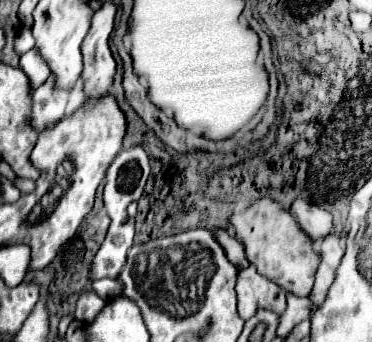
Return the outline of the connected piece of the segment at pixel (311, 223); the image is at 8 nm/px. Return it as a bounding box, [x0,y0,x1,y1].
[288,198,332,238]

